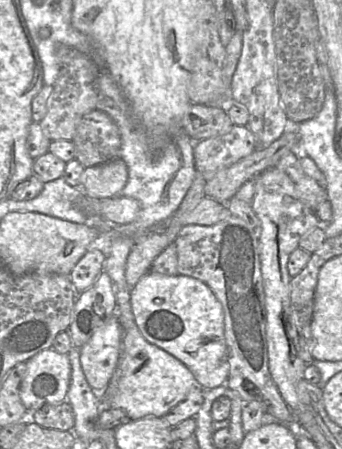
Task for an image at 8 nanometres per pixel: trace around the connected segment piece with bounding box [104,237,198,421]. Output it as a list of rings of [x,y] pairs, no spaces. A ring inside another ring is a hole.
[[[118,237],[112,243],[104,261],[104,271],[111,279],[115,295],[115,316],[122,327],[121,355],[118,363],[120,377],[111,401],[111,409],[123,410],[132,421],[146,417],[162,418],[183,401],[191,389],[198,386],[191,371],[181,361],[144,340],[135,324],[131,308],[132,287],[128,285],[125,276],[127,259],[134,245],[133,238]]]

